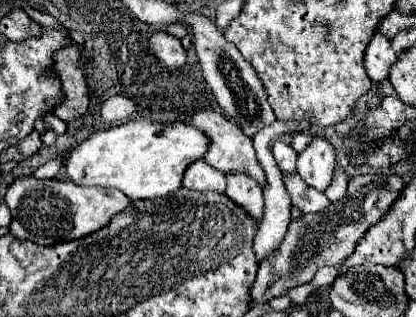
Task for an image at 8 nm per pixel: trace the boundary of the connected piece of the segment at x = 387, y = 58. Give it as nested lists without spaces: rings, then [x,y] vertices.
[[[377,30],[365,50],[365,68],[371,82],[379,84],[385,78],[389,78],[389,68],[395,60],[397,60],[397,54],[393,52],[389,40]]]

